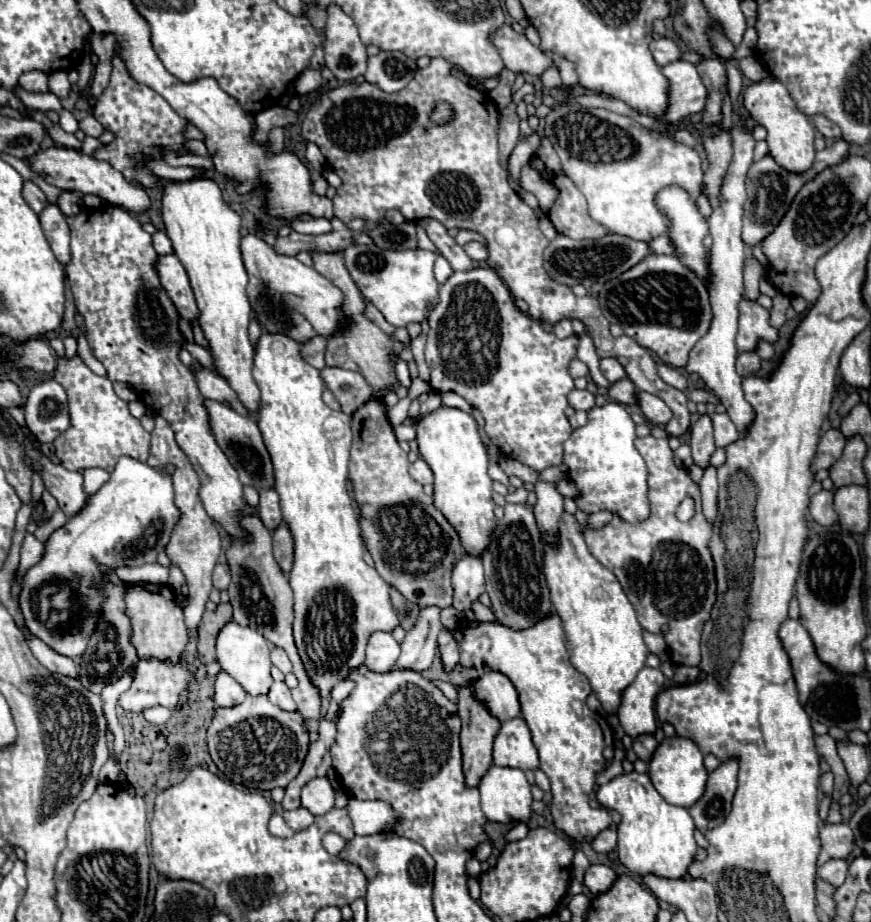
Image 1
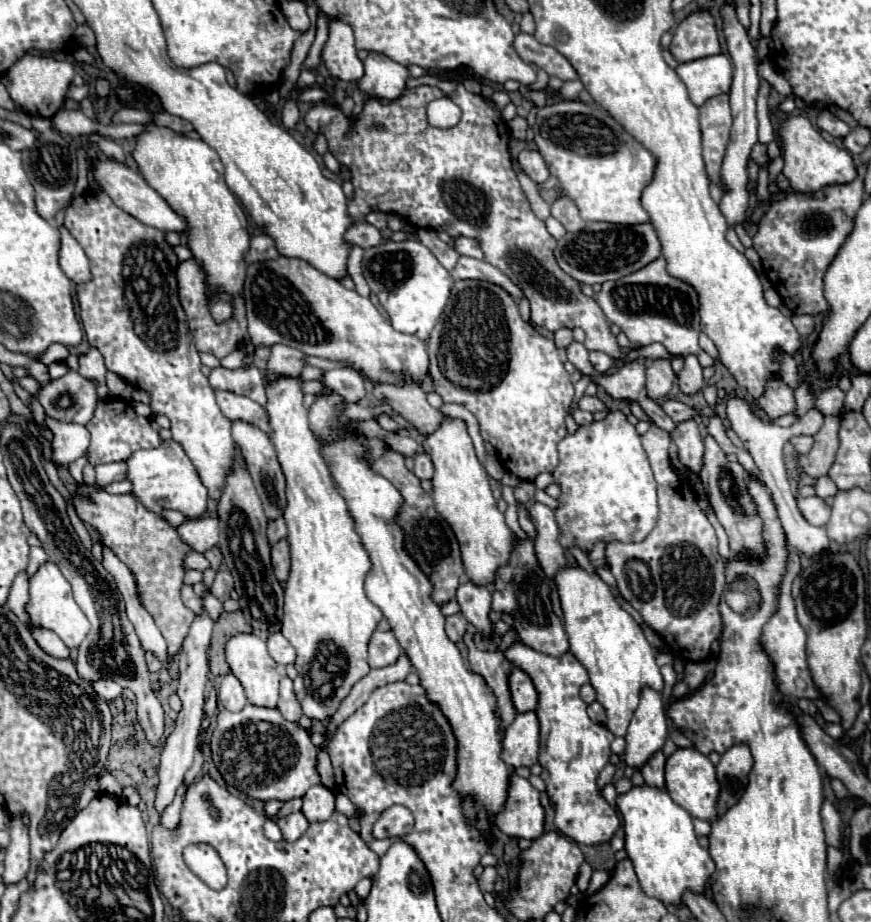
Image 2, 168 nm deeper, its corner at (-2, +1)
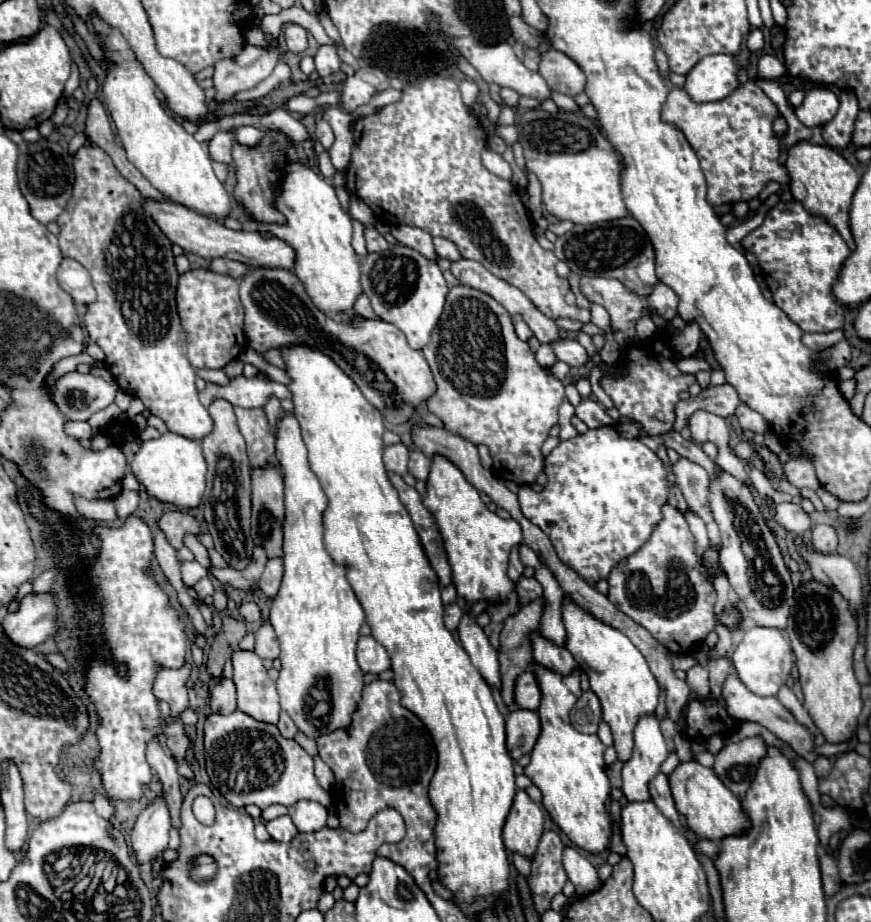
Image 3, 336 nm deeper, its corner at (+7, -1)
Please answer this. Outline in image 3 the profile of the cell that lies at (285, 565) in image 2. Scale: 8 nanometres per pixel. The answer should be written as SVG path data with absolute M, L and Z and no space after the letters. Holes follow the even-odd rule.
M269 558L267 566L265 566L265 572L259 580L259 590L273 598L279 590L279 584L281 584L281 578L283 578L283 560L281 558Z

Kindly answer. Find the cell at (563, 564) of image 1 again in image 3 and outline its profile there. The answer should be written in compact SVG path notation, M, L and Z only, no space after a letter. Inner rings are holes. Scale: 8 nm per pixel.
M569 594L563 596L563 624L567 630L565 648L573 654L579 668L589 676L591 690L603 706L603 720L609 724L613 734L613 746L617 758L627 762L633 752L633 728L637 718L653 714L659 698L659 684L649 670L643 654L633 646L633 642L617 628L597 620L593 614L579 608Z

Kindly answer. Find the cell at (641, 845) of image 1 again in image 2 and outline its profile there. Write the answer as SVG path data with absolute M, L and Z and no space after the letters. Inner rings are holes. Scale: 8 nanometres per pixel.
M652 786L632 788L630 792L620 794L616 804L624 816L626 852L634 864L642 890L648 896L674 906L682 906L684 892L702 894L714 872L714 862L708 850L698 844L692 816L674 804L668 792Z

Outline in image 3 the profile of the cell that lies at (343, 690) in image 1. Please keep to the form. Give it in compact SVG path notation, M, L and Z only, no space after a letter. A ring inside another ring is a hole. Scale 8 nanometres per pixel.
M373 636L359 638L357 662L363 672L371 672L371 674L379 674L379 672L391 668L391 658L389 658L387 650Z

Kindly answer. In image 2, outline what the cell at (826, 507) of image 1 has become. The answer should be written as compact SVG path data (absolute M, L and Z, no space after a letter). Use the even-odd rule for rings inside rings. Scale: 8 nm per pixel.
M818 496L798 498L798 508L802 516L814 526L826 526L826 522L830 520L830 506Z

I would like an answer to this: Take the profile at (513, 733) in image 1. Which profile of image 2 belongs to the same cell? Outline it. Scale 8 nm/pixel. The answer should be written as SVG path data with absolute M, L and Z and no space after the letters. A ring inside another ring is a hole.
M536 712L518 714L516 720L506 728L502 740L502 760L512 766L532 766L538 762L540 748L540 726Z

